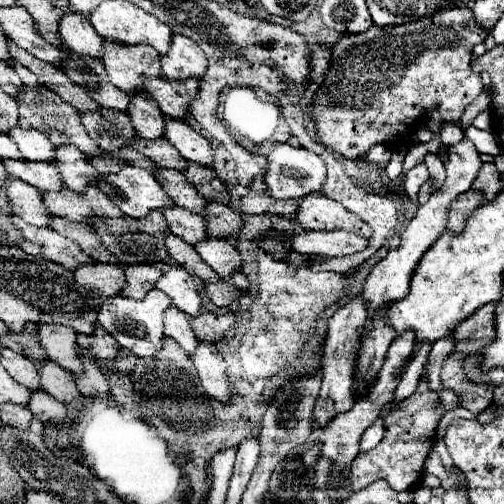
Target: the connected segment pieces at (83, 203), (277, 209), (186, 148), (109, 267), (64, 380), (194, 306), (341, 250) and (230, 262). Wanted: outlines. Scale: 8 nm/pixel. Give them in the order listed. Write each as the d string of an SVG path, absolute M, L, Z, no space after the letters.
M88 184L84 192L74 192L66 186L58 192L42 192L42 202L52 214L72 222L86 222L90 216L124 216L120 208L92 184Z
M258 178L258 184L248 188L248 194L240 200L240 210L244 214L278 214L292 216L296 212L296 200L276 200L266 194L264 182Z
M164 118L164 138L176 146L176 150L186 158L202 166L212 166L212 150L208 140L196 132L186 120Z
M88 262L72 270L74 282L100 296L118 294L124 286L124 266L112 262Z
M42 360L38 374L40 374L42 388L48 394L52 394L58 402L70 404L74 398L80 396L80 392L76 390L76 384L72 382L72 374L66 372L64 368L60 368L56 362Z
M170 264L154 286L164 294L168 294L174 306L186 312L188 316L196 316L200 312L200 294L196 278L190 276L188 270L184 270L182 266Z
M304 230L296 234L290 244L294 252L312 254L312 256L348 256L366 246L366 238L352 234L348 230L332 230L332 232L318 232L318 230Z
M206 236L204 240L196 242L194 248L200 254L200 258L218 274L224 274L224 278L230 278L234 270L240 270L242 258L238 250L232 246L232 242L226 238Z

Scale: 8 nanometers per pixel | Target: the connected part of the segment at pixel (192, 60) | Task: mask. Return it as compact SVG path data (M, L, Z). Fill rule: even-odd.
M172 34L168 52L160 54L160 66L168 78L182 80L204 74L206 58L204 52L196 46L196 42L182 34Z

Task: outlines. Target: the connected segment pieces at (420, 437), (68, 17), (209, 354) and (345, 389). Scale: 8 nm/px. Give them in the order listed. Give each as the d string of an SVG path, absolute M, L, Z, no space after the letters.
M424 378L420 380L416 392L398 402L384 418L384 438L380 444L368 452L360 452L350 468L350 482L354 490L360 490L368 484L372 484L378 478L384 478L390 482L394 490L406 490L412 486L418 486L424 476L424 460L432 450L432 438L436 432L436 426L442 418L442 410L438 408L438 394L428 388Z
M66 10L60 18L58 28L64 44L76 54L88 54L100 58L102 54L102 38L96 34L88 18L76 10Z
M198 340L198 348L196 352L190 356L198 376L200 376L200 382L204 386L204 390L226 402L230 400L230 382L228 382L228 376L226 376L226 366L224 366L224 360L216 348L216 344L210 344L210 342L202 342Z
M362 296L352 298L346 306L338 308L334 316L328 322L328 338L326 338L326 352L324 352L324 374L322 374L322 390L316 400L314 408L314 420L324 426L328 424L336 414L346 412L354 404L352 396L352 382L354 382L354 360L358 352L358 336L360 328L368 316L368 302Z

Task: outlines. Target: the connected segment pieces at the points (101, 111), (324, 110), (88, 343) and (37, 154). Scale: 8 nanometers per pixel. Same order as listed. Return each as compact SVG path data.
M98 106L94 112L80 112L80 120L90 134L90 138L106 152L118 152L122 146L130 146L130 140L136 136L128 114Z
M442 8L430 16L420 16L398 26L372 26L360 34L348 34L332 46L332 60L326 80L318 88L312 104L312 124L318 140L346 160L362 158L376 144L406 144L418 124L438 110L444 122L460 124L464 110L484 90L482 78L472 70L472 48L484 42L486 34L472 22L470 8Z
M96 328L92 334L78 334L78 346L92 350L94 356L102 360L114 360L120 348L118 342L102 328Z
M14 126L8 136L16 142L18 150L26 160L38 160L38 162L52 162L54 160L54 144L38 130L28 128L24 130L22 126Z

